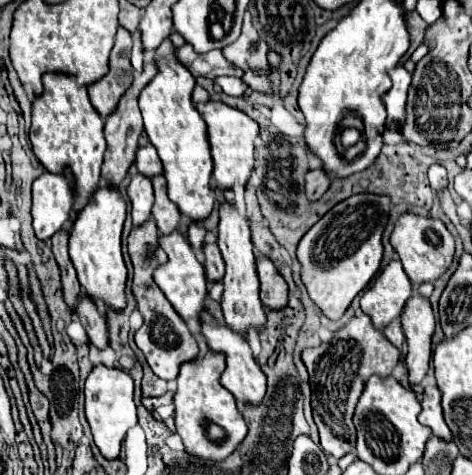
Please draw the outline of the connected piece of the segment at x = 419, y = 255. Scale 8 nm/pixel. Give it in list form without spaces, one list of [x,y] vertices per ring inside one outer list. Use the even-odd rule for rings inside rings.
[[[402,214],[394,226],[390,244],[398,252],[400,262],[404,266],[404,272],[408,274],[408,278],[412,280],[414,286],[424,284],[424,282],[436,282],[452,264],[454,238],[446,230],[446,226],[434,218],[424,218],[424,216],[416,216],[416,214]]]

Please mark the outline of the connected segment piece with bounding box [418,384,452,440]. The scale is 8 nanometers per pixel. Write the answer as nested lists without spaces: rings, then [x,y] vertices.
[[[428,384],[424,386],[424,394],[422,394],[422,412],[418,416],[420,424],[432,428],[432,434],[442,438],[442,440],[450,440],[452,432],[442,416],[442,394],[438,392],[436,384]]]

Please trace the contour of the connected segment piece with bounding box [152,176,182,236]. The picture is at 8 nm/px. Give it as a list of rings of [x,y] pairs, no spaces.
[[[164,176],[152,178],[152,184],[154,184],[154,196],[156,196],[156,202],[154,202],[154,208],[152,208],[152,216],[154,216],[156,226],[158,226],[162,236],[164,234],[172,234],[174,230],[178,230],[182,214],[178,212],[178,206],[172,204],[172,200],[166,194]]]

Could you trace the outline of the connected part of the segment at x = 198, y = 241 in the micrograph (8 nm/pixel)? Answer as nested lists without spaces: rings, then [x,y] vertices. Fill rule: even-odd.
[[[190,222],[190,228],[188,228],[188,240],[194,248],[202,248],[204,244],[204,236],[206,236],[206,230],[202,228],[200,222]]]

